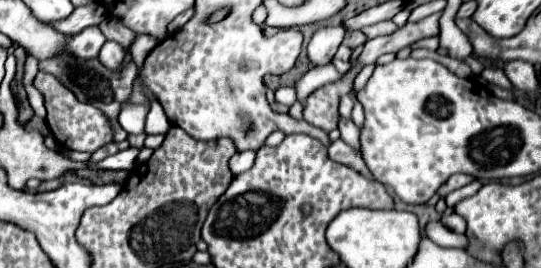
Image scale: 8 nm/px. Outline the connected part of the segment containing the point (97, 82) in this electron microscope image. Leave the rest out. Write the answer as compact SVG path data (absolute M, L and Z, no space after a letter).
M60 53L60 55L54 55L50 59L40 61L38 63L38 69L44 71L44 73L52 73L64 87L68 87L78 97L78 101L90 101L94 107L98 107L106 115L106 119L108 119L108 123L112 127L112 133L114 133L114 141L116 143L118 141L124 141L128 137L128 133L118 123L118 113L120 113L122 105L132 95L132 81L136 77L136 65L134 63L130 63L122 73L112 73L110 69L102 67L98 59L84 61L84 59L78 59L78 57Z

